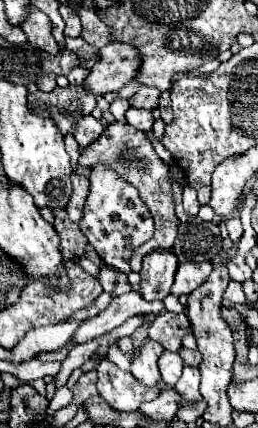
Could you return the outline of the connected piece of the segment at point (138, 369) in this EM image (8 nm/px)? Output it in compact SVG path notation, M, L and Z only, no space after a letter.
M146 339L142 345L142 353L132 361L132 375L146 387L154 387L154 383L160 383L160 371L158 371L158 355L162 355L162 345Z

